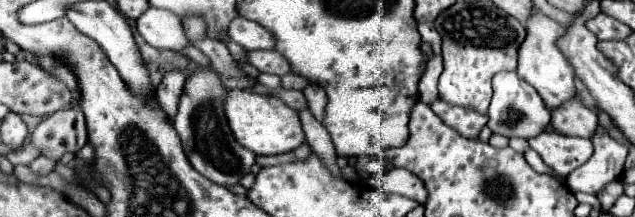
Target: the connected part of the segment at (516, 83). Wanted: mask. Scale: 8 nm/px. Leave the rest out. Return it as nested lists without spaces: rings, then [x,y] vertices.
[[[500,72],[494,76],[492,80],[494,84],[494,96],[492,96],[492,104],[488,110],[488,128],[494,134],[502,134],[506,138],[518,136],[518,138],[532,138],[534,134],[540,134],[546,126],[546,122],[550,122],[550,110],[544,106],[542,98],[538,96],[538,92],[524,82],[522,78],[518,78],[516,72]]]

